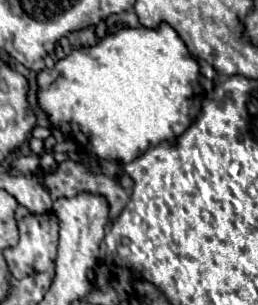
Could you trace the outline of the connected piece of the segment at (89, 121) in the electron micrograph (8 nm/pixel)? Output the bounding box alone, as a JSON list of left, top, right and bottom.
[38,23,204,163]

